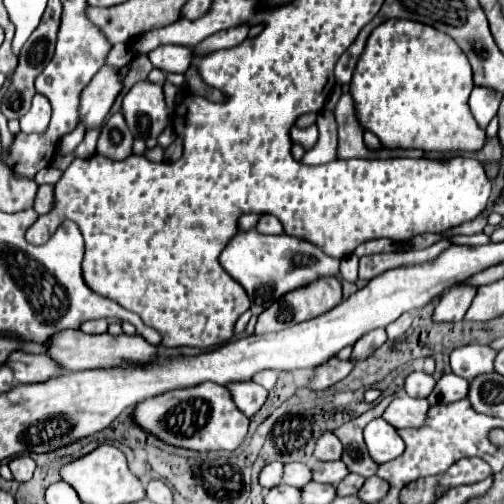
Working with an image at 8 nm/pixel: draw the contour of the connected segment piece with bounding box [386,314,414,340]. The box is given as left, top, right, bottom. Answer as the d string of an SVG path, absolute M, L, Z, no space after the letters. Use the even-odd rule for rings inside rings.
M402 314L398 320L394 320L392 324L388 324L388 326L386 326L388 340L396 340L396 338L400 338L400 336L410 328L412 320L414 320L412 314Z

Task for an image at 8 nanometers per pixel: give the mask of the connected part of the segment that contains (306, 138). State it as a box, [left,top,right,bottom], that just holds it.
[290,126,318,150]

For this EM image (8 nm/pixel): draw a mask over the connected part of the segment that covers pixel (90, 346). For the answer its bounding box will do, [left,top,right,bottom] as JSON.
[46,330,156,372]

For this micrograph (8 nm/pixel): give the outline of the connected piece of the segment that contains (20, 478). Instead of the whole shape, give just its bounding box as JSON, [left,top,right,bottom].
[8,456,36,482]

